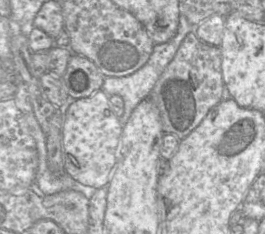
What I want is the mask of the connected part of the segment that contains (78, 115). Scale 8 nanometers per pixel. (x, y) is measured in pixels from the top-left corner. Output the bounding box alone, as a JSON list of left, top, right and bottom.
[62,89,123,189]

